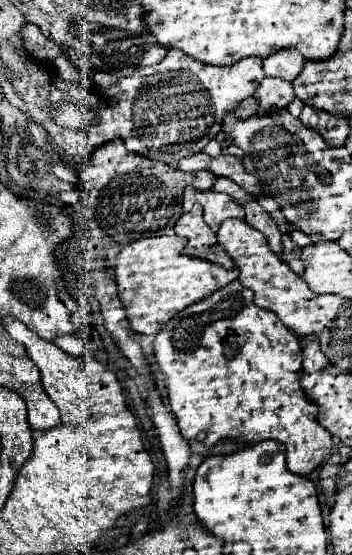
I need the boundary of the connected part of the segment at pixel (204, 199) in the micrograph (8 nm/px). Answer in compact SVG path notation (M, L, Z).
M187 186L183 192L183 210L191 210L193 204L201 204L205 210L205 222L211 228L219 228L225 218L243 218L243 206L235 202L229 194L221 194L215 190L195 190Z

